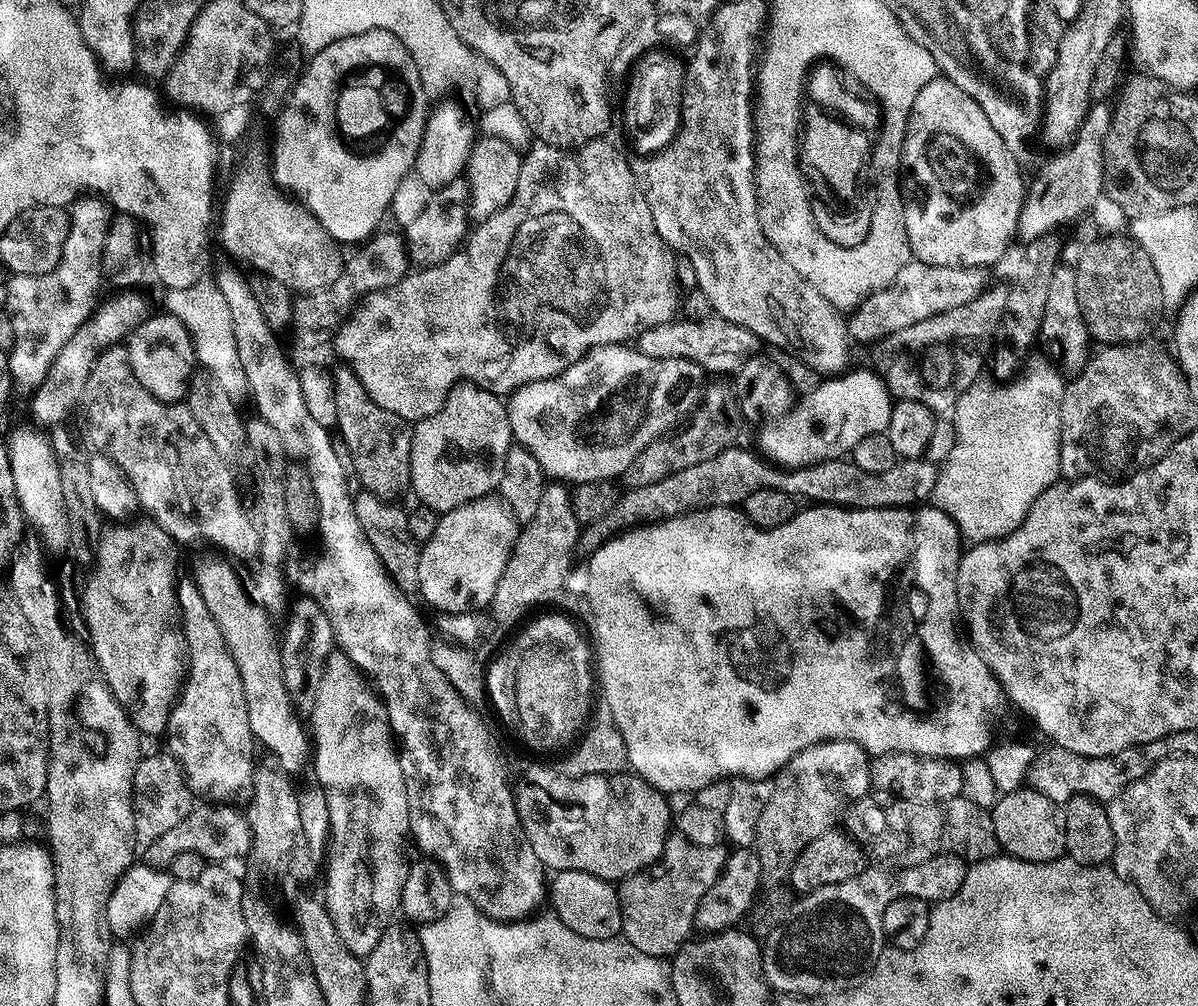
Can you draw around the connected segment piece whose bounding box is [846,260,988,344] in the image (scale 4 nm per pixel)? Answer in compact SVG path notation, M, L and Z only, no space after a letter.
M910 260L883 290L873 292L865 297L863 303L857 304L849 313L846 320L848 334L855 343L870 342L870 344L874 344L879 342L881 338L890 335L890 333L894 333L903 327L912 326L915 322L920 322L924 318L964 306L985 291L988 284L985 275L987 273L981 268L929 266L917 260Z

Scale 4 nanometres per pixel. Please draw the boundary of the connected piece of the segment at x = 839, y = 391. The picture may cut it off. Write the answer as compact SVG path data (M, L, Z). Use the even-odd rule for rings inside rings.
M855 368L831 378L821 379L820 385L808 396L800 396L798 403L786 415L779 416L777 420L765 423L761 427L764 429L760 432L759 451L773 465L783 466L785 469L805 468L807 464L817 464L823 460L839 460L847 457L852 448L862 442L862 438L887 429L894 403L888 387L875 371L868 369L867 372L864 368Z

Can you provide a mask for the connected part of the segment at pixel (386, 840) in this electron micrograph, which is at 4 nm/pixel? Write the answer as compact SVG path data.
M334 650L324 659L324 668L320 671L318 679L315 681L316 697L312 700L312 728L310 724L310 748L311 763L316 763L316 780L324 787L324 804L328 807L328 821L326 827L330 837L326 845L326 859L328 865L323 865L322 876L324 872L324 896L322 895L322 903L324 909L328 911L330 922L334 924L336 937L339 938L340 944L346 950L352 952L357 958L366 958L374 950L374 946L378 946L378 938L382 938L382 934L390 926L392 915L397 915L400 908L400 895L402 894L402 886L404 879L408 876L409 865L404 865L404 839L409 839L408 830L408 799L406 798L406 786L404 785L404 775L400 769L400 758L397 749L394 747L394 737L392 727L388 721L388 711L384 709L384 702L376 695L375 691L370 687L369 681L364 673L359 672L354 666L354 662L350 662L350 658L346 658L346 654L339 650Z

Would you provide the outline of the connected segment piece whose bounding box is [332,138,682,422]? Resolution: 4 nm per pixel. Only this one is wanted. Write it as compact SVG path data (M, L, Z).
M608 138L589 140L587 144L581 144L571 150L541 143L537 143L535 147L529 147L523 153L517 185L508 204L498 209L492 217L477 223L474 231L452 257L437 264L435 268L416 270L416 273L413 271L390 288L368 294L335 329L336 337L333 338L332 344L336 347L337 354L344 359L341 361L352 369L356 381L364 387L366 394L375 404L382 406L382 410L390 410L390 414L398 414L398 418L409 422L419 422L433 416L444 405L449 390L444 384L451 388L454 384L467 382L491 392L494 388L508 388L508 384L516 384L516 380L525 380L527 384L548 380L562 370L574 366L574 362L581 360L589 348L632 342L640 333L677 319L678 309L682 304L682 289L675 276L677 257L672 249L662 242L652 221L650 208L646 206L644 196L640 193L634 168L628 165L627 158Z

